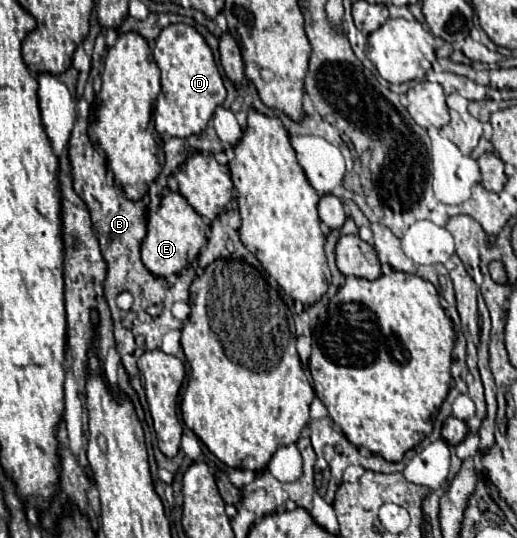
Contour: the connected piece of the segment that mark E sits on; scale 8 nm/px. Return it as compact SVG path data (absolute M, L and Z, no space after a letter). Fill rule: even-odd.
M169 191L161 197L161 205L159 205L157 213L149 215L147 235L141 243L141 259L153 275L169 277L169 275L185 269L197 257L197 253L205 245L205 241L207 239L205 239L203 217L197 215L197 211L193 211L193 207L189 207L187 199L181 193Z

